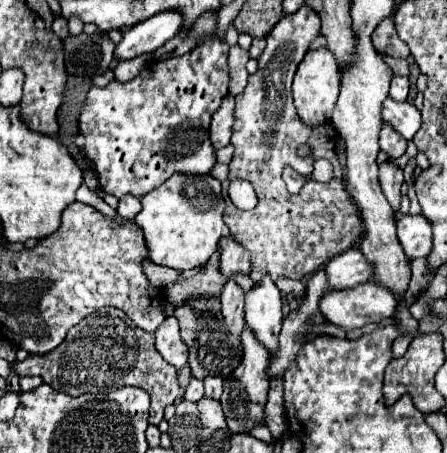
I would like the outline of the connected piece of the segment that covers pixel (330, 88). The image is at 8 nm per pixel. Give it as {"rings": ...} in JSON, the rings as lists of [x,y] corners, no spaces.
{"rings":[[[326,47],[310,49],[298,65],[292,89],[294,89],[294,105],[298,109],[300,119],[304,119],[306,125],[318,125],[330,121],[340,91],[340,67],[336,57],[332,57],[332,53],[328,53]]]}

